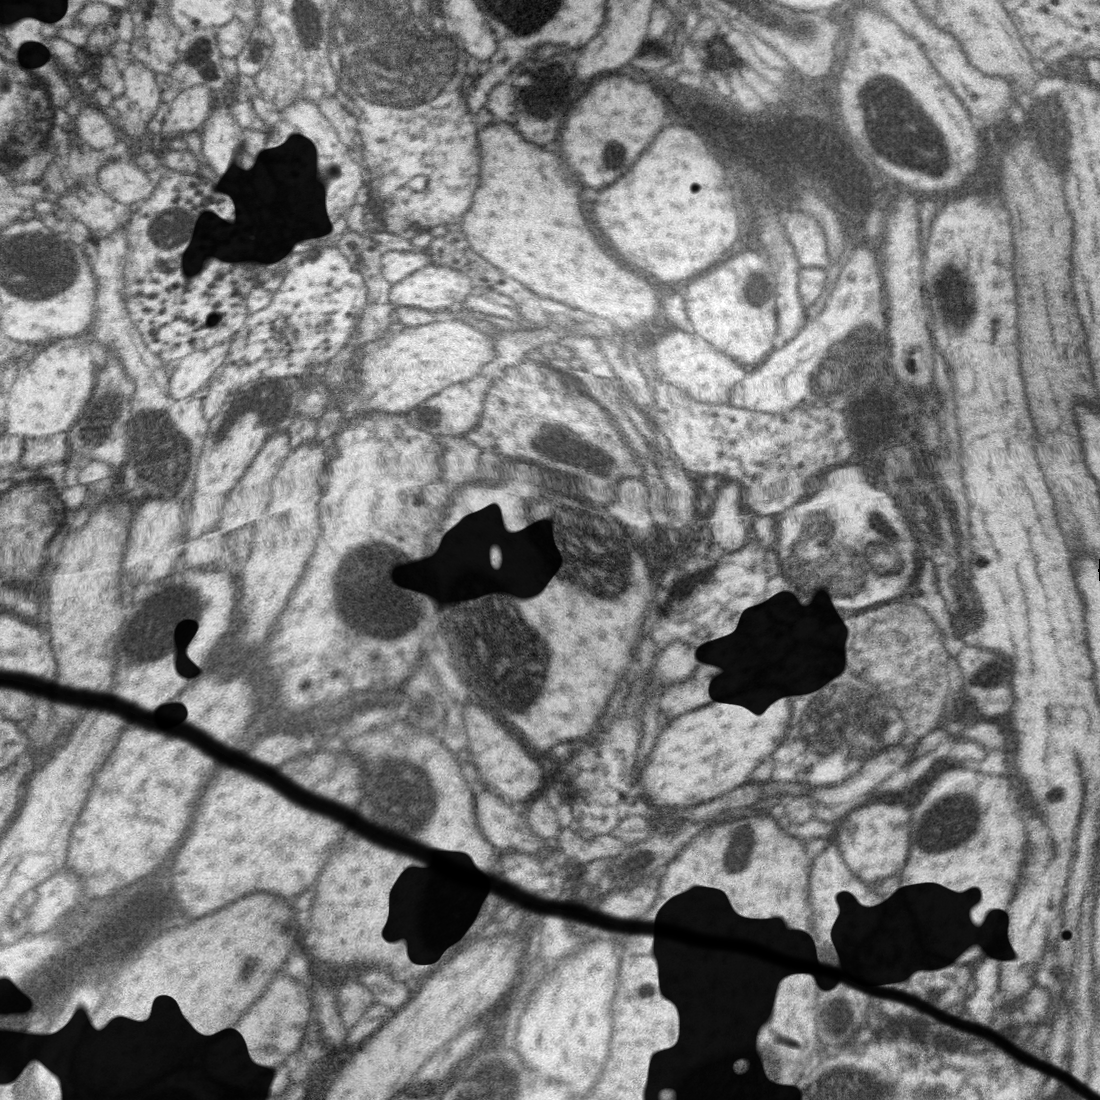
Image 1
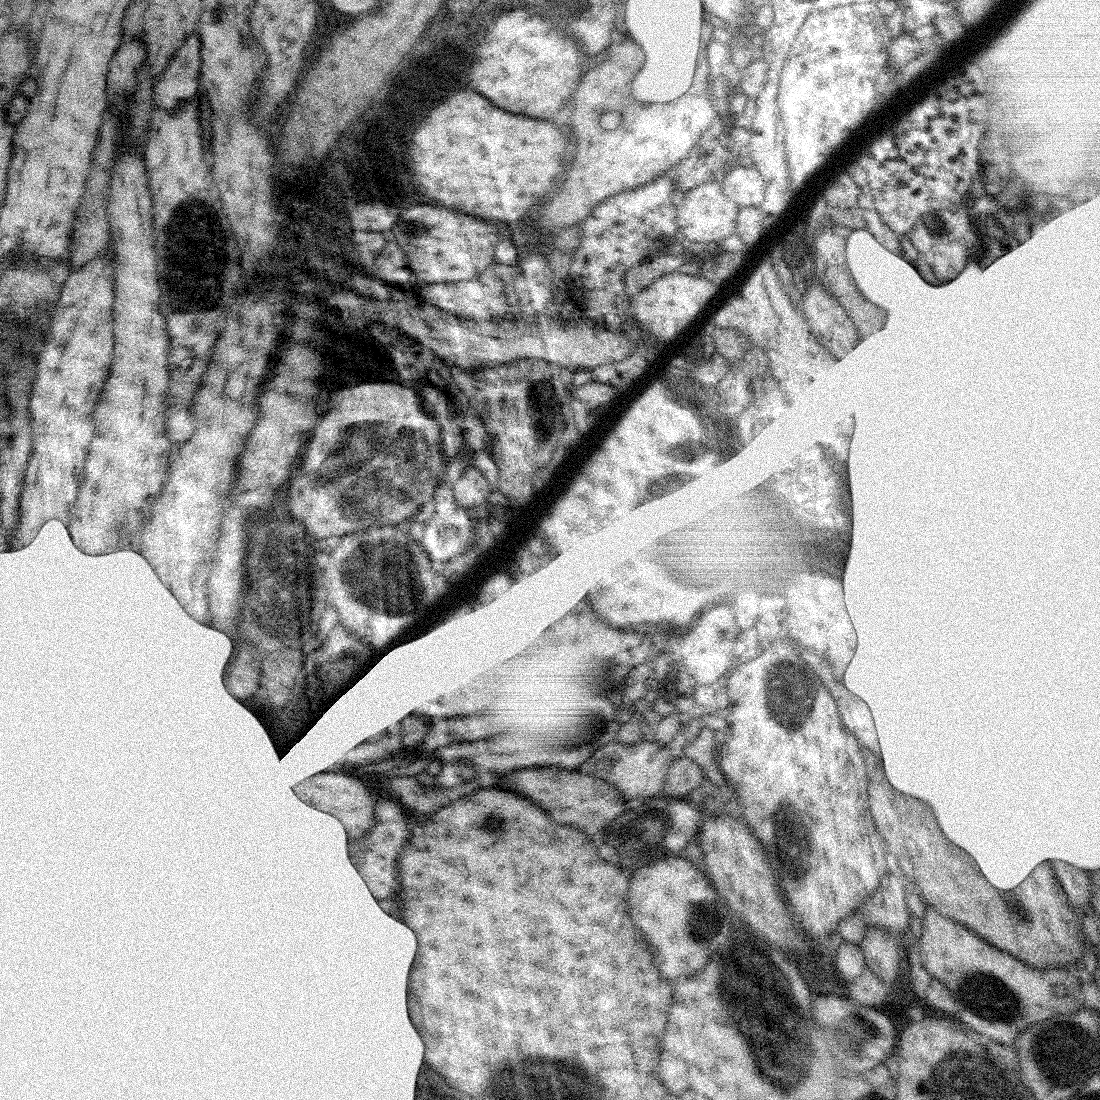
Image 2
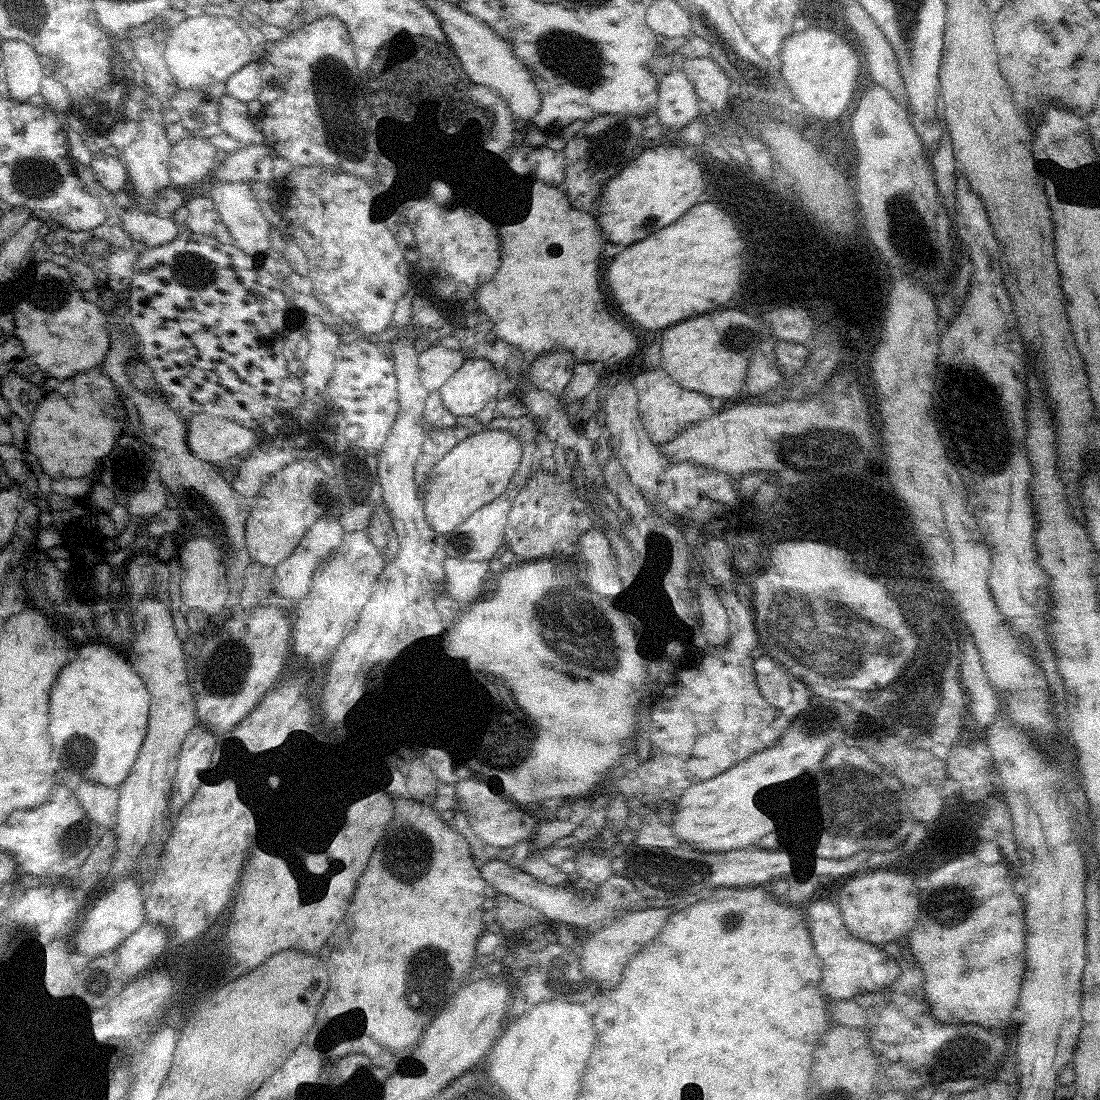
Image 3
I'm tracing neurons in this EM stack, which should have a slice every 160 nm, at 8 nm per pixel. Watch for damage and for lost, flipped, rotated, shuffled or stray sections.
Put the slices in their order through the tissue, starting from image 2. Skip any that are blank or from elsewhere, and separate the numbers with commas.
2, 3, 1

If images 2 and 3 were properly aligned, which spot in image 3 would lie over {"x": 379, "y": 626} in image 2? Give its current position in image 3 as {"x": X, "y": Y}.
{"x": 824, "y": 758}

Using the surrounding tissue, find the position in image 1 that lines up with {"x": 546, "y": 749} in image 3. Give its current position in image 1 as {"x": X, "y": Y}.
{"x": 554, "y": 675}

